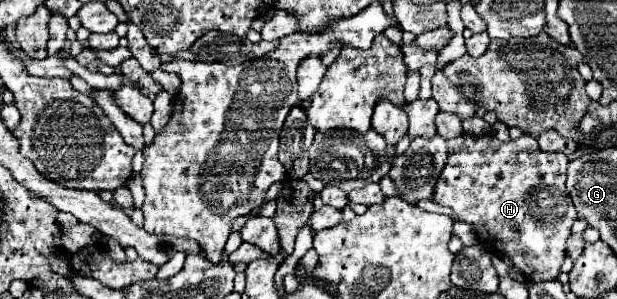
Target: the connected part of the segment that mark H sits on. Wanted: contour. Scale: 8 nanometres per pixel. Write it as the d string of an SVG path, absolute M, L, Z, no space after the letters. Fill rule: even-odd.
M529 135L495 149L451 153L433 191L433 201L453 209L455 219L473 225L491 253L503 253L531 281L551 281L565 259L565 243L577 211L565 189L565 155L543 153Z

